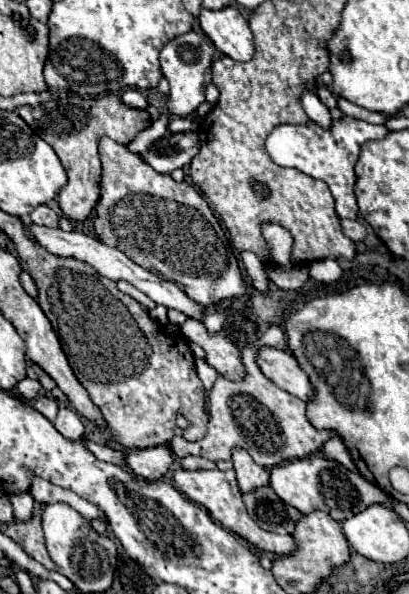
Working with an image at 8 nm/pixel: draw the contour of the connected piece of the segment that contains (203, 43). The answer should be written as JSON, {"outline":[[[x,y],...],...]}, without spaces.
{"outline":[[[189,31],[185,35],[169,41],[161,51],[161,69],[169,81],[167,109],[173,115],[189,117],[197,111],[197,107],[205,101],[205,87],[211,83],[211,61],[213,61],[213,43],[207,35]]]}

